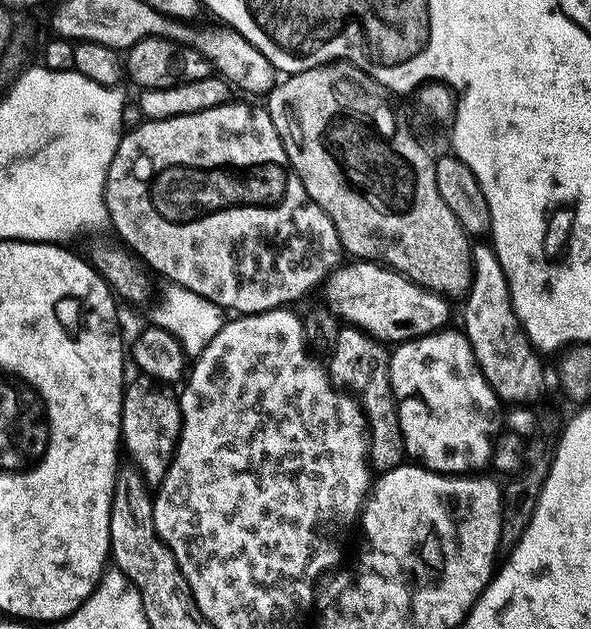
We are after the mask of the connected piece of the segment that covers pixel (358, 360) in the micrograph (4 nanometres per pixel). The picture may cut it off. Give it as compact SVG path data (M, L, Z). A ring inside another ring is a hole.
M344 326L337 335L336 344L331 345L330 352L332 357L326 360L326 371L332 385L355 397L364 412L371 467L377 473L382 473L405 463L404 435L400 429L396 396L392 392L388 373L389 349L359 328Z

